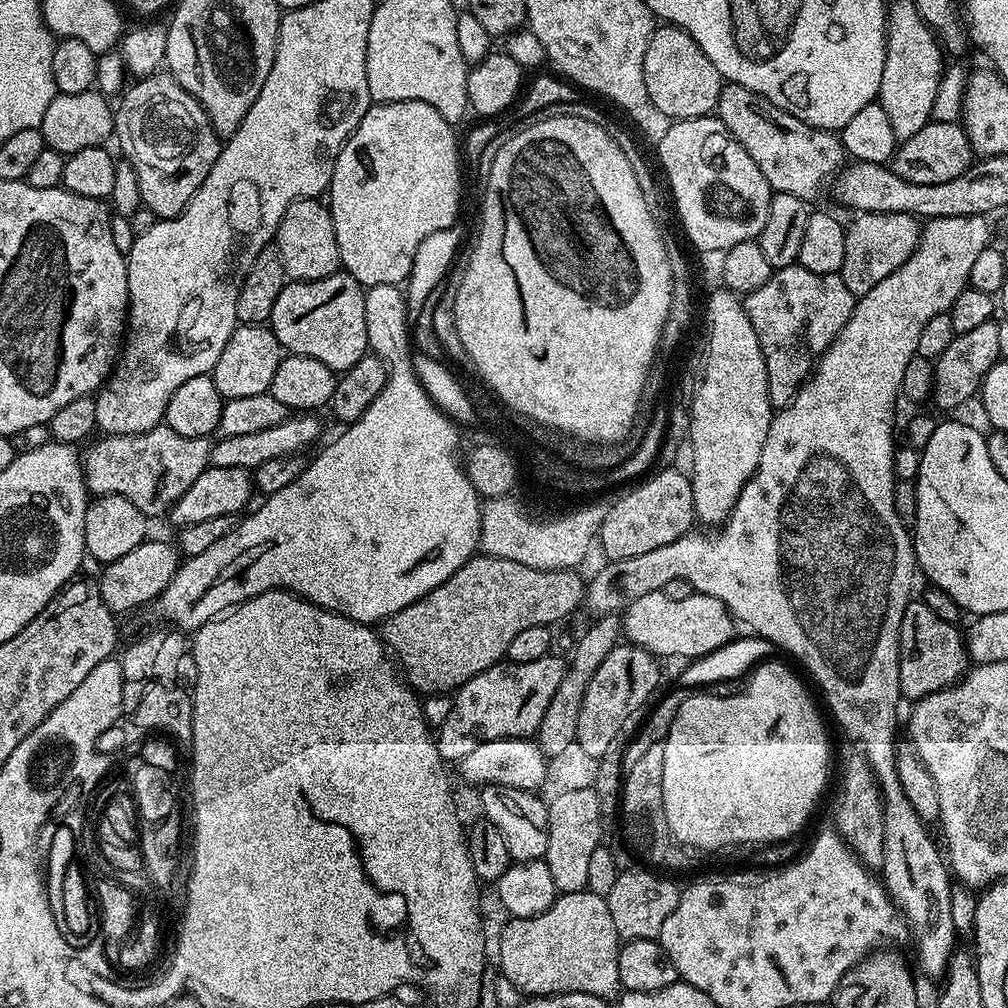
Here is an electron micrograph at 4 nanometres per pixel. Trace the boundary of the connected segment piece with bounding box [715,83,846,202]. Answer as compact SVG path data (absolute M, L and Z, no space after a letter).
M725 83L716 103L715 115L754 158L773 193L794 194L794 198L813 202L845 167L844 143L835 131L810 126L802 122L802 118L794 118L794 114L774 106L774 102L762 98L762 94L754 90L746 90L741 84Z

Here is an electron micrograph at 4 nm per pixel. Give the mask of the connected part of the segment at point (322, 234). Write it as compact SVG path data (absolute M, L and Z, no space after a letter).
M316 198L295 200L282 214L282 222L276 227L274 241L278 254L282 254L284 275L289 281L317 280L333 276L341 271L338 238L334 234L334 222L327 203L319 204Z

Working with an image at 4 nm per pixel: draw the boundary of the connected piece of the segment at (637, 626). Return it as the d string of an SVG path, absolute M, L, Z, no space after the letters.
M661 590L642 594L633 604L628 605L622 612L622 632L626 637L627 643L636 644L639 648L645 648L657 658L663 656L688 656L687 658L697 658L710 654L719 647L726 646L737 635L737 621L732 615L732 611L718 598L710 594L702 594L693 591L692 596L685 599L671 599Z

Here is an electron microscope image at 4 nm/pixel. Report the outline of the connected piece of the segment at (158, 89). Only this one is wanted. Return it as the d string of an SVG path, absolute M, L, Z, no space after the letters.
M157 71L135 83L119 97L120 108L118 104L114 112L114 140L124 151L123 159L137 172L143 207L156 215L153 217L172 220L182 214L198 186L206 182L222 140L212 129L203 106L167 71Z

